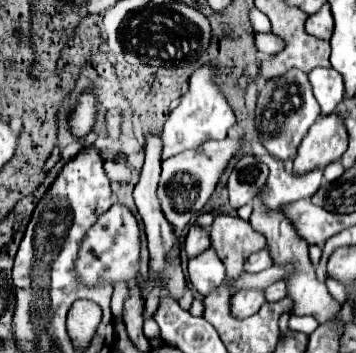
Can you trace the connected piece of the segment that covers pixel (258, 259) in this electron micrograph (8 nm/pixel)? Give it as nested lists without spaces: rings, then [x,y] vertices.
[[[268,248],[252,254],[248,260],[246,260],[246,272],[262,272],[266,268],[270,268],[274,262],[272,262],[272,256],[268,252]]]

